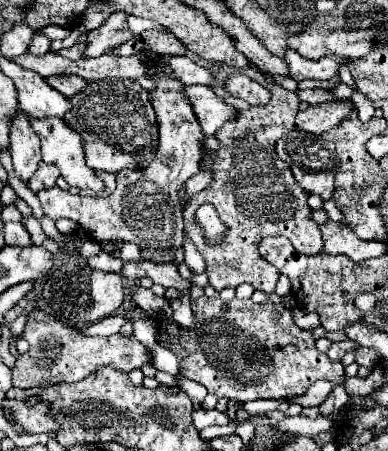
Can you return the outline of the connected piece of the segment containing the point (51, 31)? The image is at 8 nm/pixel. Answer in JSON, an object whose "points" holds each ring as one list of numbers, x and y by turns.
{"points":[[55,25,43,27,39,33,47,35,51,41,53,41,53,39,65,39,65,37,69,37,69,29,63,29,63,27,55,27]]}

